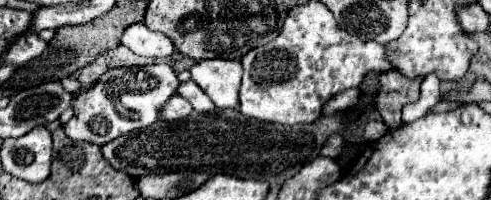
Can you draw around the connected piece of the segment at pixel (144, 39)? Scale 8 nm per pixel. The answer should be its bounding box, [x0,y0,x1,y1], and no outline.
[120,23,174,57]

